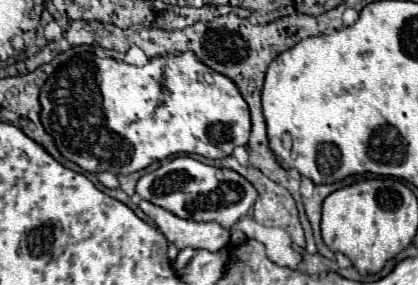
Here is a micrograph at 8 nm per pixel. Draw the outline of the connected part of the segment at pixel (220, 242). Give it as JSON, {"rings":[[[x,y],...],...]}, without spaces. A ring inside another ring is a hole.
{"rings":[[[142,200],[140,210],[156,222],[160,232],[166,236],[168,242],[172,242],[178,250],[190,246],[194,250],[204,248],[210,252],[216,252],[228,244],[230,230],[222,228],[216,222],[196,222],[196,220],[184,220],[178,218],[176,214]]]}

